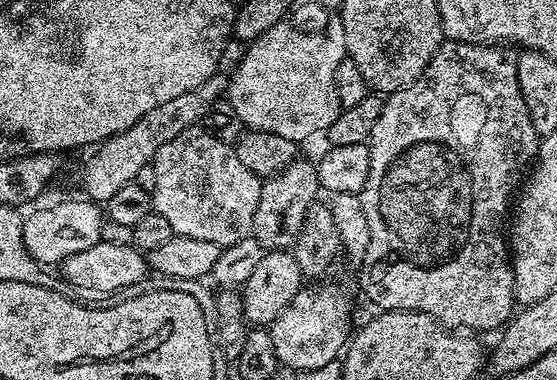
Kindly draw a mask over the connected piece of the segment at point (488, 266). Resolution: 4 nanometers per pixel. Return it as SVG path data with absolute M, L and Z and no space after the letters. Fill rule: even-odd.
M455 41L441 42L440 48L434 53L434 57L426 65L423 76L416 80L416 82L410 84L409 87L404 87L401 91L393 91L384 99L384 108L382 113L378 117L378 121L374 121L374 129L372 135L368 138L367 146L370 155L370 167L369 173L366 176L365 187L361 189L359 193L360 200L362 201L362 209L366 213L366 225L370 225L370 245L366 249L364 258L359 264L360 267L360 287L364 290L364 295L370 302L376 306L376 309L380 311L421 311L426 313L431 319L436 320L437 323L444 324L449 329L467 329L472 333L480 333L476 331L492 331L503 328L507 324L508 320L512 318L514 314L514 308L517 306L516 294L514 293L514 273L512 272L512 260L510 258L510 247L504 239L499 235L500 226L505 226L506 216L510 211L510 200L513 198L514 192L517 190L516 178L520 175L520 170L524 166L527 168L529 164L535 160L538 150L538 136L534 125L530 121L530 113L526 109L526 103L520 92L520 86L518 85L518 73L516 72L516 59L513 56L508 56L503 51L505 48L500 45L485 45L483 43L457 43Z

